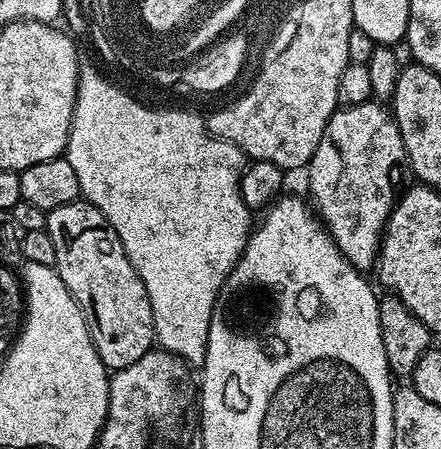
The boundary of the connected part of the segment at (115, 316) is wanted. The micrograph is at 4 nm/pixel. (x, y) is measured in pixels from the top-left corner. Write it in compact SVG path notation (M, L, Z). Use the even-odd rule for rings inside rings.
M78 201L48 212L45 230L55 241L57 275L79 305L103 365L110 372L135 365L155 347L151 301L135 265L131 265L115 229L111 229L111 221L95 205Z

